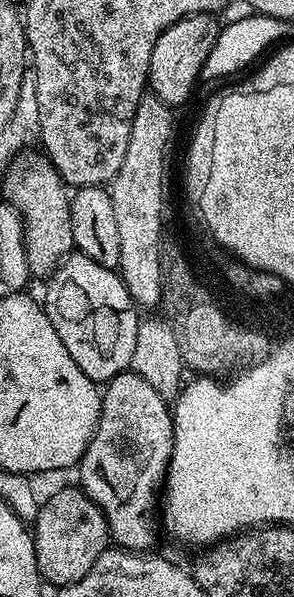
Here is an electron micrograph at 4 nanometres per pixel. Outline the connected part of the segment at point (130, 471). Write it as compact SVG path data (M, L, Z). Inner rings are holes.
M125 370L113 380L107 381L100 397L100 417L98 426L86 446L84 456L80 459L79 487L102 510L108 523L108 535L126 552L147 553L156 544L158 532L157 511L158 497L168 475L168 464L172 461L172 417L169 401L164 400L146 378L137 372Z

